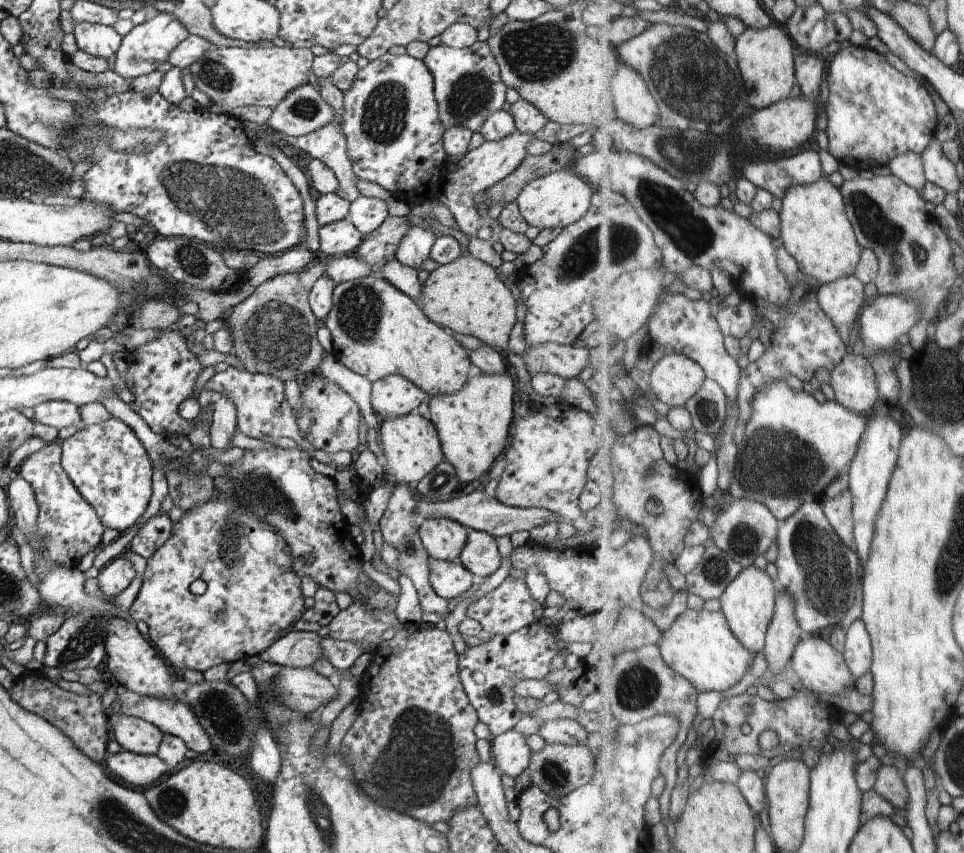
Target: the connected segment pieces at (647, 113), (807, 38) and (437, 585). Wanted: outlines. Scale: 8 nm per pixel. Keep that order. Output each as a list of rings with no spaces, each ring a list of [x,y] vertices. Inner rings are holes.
[[[625,63],[620,66],[614,92],[619,119],[640,128],[659,125],[661,103],[640,70]]]
[[[822,4],[799,6],[784,28],[796,40],[801,52],[810,53],[824,53],[832,42],[847,45],[856,30],[847,13],[829,12]]]
[[[428,558],[430,585],[438,596],[450,601],[468,591],[474,584],[473,574],[455,562]]]

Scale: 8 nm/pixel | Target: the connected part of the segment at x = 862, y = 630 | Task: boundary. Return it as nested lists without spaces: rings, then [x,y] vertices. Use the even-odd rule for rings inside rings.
[[[858,619],[849,628],[845,656],[856,678],[864,676],[868,670],[873,671],[875,643],[866,620]]]

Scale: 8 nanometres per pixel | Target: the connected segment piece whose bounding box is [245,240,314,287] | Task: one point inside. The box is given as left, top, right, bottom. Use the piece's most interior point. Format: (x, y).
(297, 258)

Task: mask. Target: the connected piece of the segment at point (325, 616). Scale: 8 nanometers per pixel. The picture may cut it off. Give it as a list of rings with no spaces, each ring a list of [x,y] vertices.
[[[321,586],[313,596],[316,603],[303,612],[303,615],[293,624],[293,629],[317,632],[323,626],[330,624],[340,612],[334,594],[334,591]]]

